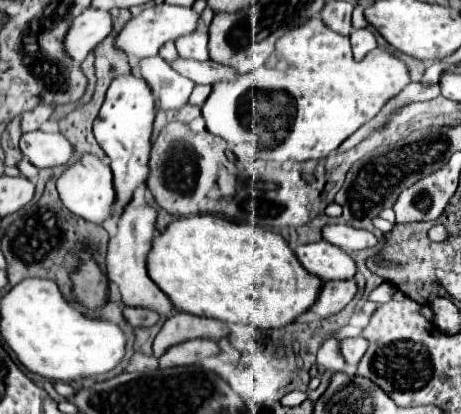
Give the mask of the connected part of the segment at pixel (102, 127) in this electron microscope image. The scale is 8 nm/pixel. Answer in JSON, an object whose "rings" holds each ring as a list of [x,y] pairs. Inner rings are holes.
{"rings":[[[131,66],[127,74],[121,74],[119,78],[111,82],[105,102],[99,110],[99,116],[95,118],[95,124],[93,124],[95,140],[107,154],[109,166],[113,170],[113,184],[117,190],[117,202],[115,202],[117,212],[121,212],[125,204],[133,198],[135,188],[147,180],[147,174],[149,174],[147,162],[149,162],[149,152],[151,152],[155,106],[157,106],[157,98],[151,86]]]}

